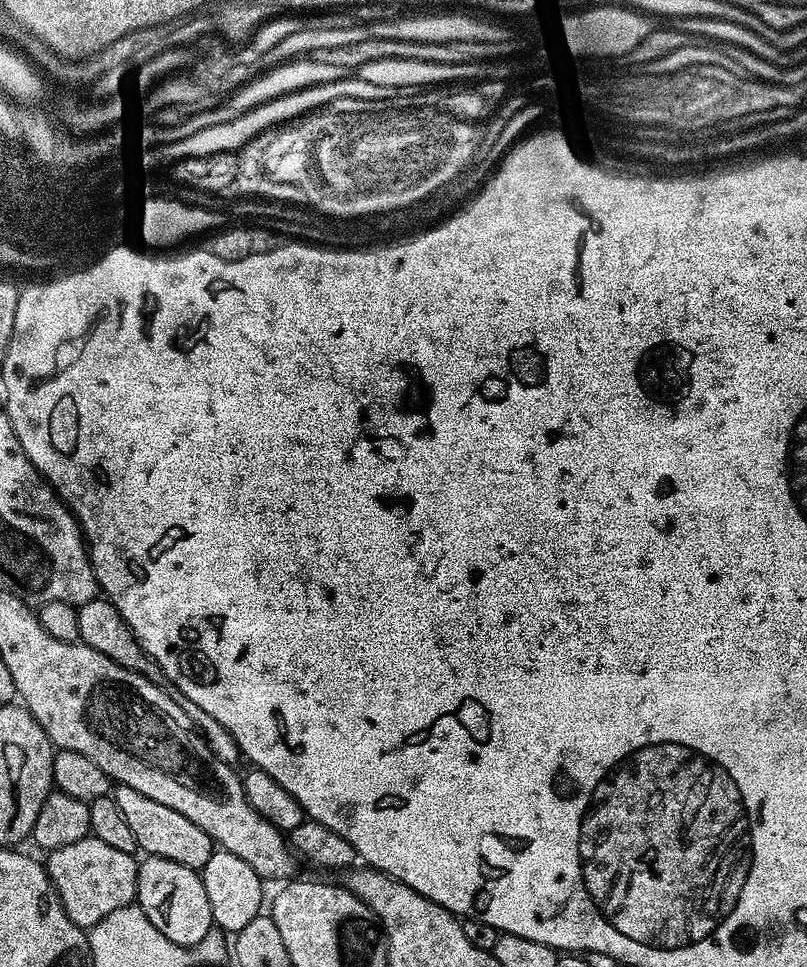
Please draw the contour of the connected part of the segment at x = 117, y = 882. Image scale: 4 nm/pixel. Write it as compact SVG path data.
M89 834L78 842L70 842L70 846L47 853L46 867L70 922L82 929L90 930L102 922L106 914L114 914L114 910L122 910L136 899L137 857L131 852L114 850L114 846L102 842L97 836Z

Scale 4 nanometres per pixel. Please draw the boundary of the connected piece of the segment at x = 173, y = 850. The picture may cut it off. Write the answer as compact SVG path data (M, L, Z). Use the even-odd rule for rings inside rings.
M116 784L111 789L112 801L122 810L122 818L134 833L137 849L141 853L170 858L170 862L182 862L182 866L203 870L206 862L210 862L214 845L210 834L202 830L202 826L194 826L190 818L178 814L178 810L170 810L170 806L162 806L162 802L154 802L154 798L146 798L146 794L138 794L134 786Z

